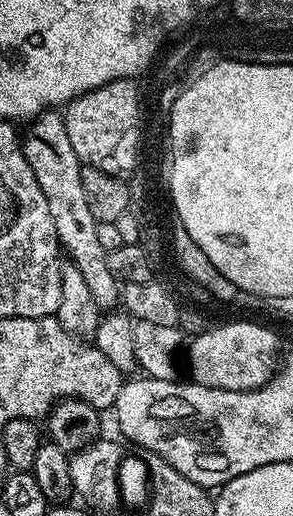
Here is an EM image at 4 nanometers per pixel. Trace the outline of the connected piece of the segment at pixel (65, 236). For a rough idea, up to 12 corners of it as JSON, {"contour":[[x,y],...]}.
{"contour":[[63,115],[23,129],[26,160],[50,202],[61,249],[100,309],[122,284],[102,250]]}

